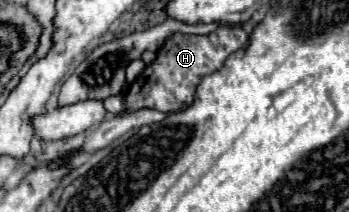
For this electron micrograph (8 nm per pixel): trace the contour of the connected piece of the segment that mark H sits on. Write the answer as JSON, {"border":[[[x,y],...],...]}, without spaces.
{"border":[[[222,25],[208,35],[186,35],[186,33],[172,33],[154,63],[146,65],[146,69],[138,75],[138,79],[130,85],[130,93],[124,97],[124,113],[134,113],[138,109],[150,107],[158,111],[182,111],[192,105],[196,87],[202,77],[218,71],[230,53],[242,49],[248,43],[248,33],[240,25]]]}

